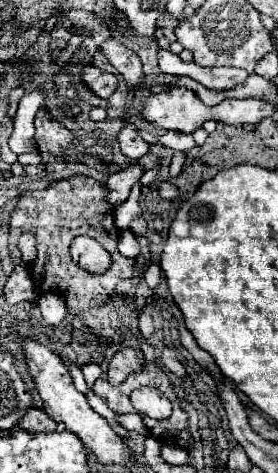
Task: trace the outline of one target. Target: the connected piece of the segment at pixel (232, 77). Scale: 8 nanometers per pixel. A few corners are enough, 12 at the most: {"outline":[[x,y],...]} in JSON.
{"outline":[[158,51],[163,73],[189,76],[212,90],[228,90],[248,78],[240,68],[202,68]]}

